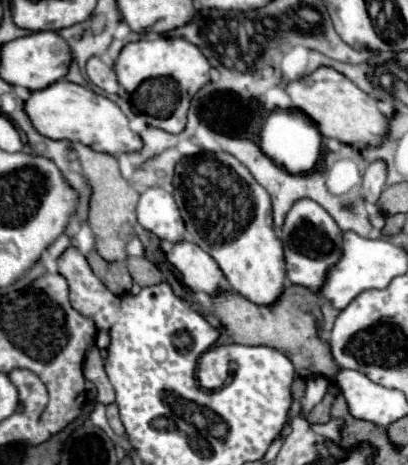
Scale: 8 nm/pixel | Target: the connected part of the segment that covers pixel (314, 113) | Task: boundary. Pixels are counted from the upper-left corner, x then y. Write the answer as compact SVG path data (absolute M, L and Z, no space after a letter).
M319 67L311 75L291 81L287 85L287 93L293 99L293 105L315 121L323 137L337 139L347 145L377 147L389 133L389 117L379 111L371 92L359 89L353 81L335 69Z

